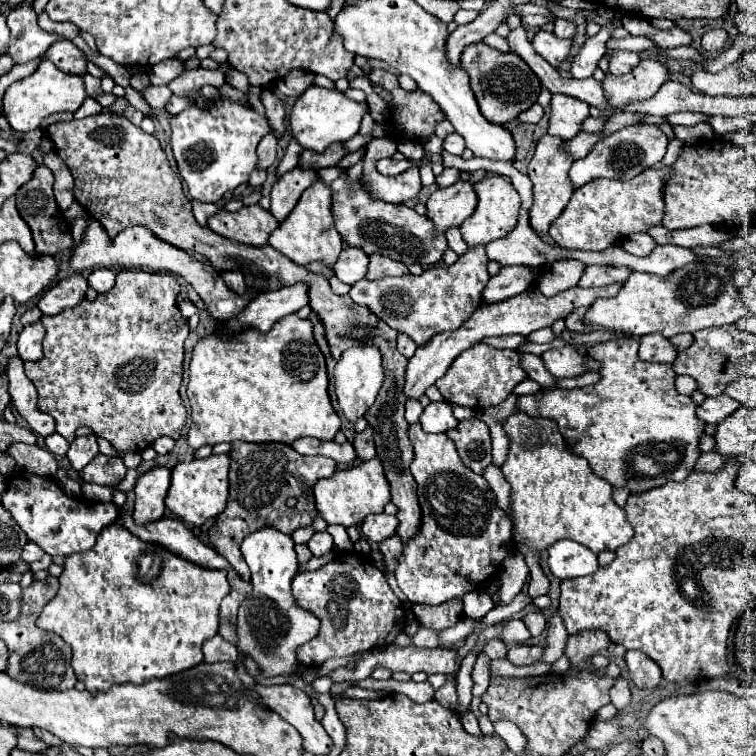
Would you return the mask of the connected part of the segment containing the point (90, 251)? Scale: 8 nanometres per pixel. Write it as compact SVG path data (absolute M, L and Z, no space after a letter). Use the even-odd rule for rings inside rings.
M89 219L87 229L83 233L83 239L79 243L73 245L71 249L71 259L69 259L69 267L75 273L83 273L83 271L93 271L99 267L105 269L113 269L113 271L121 271L125 269L145 269L145 271L165 271L165 273L175 273L179 277L183 277L203 299L207 313L215 319L215 321L227 321L231 317L235 317L249 301L251 301L251 289L247 295L235 295L229 287L225 287L221 275L209 265L209 263L199 263L197 259L193 259L187 251L181 251L179 247L173 247L171 243L165 243L163 239L157 239L157 235L153 235L153 231L149 231L147 227L129 227L125 231L121 231L116 237L109 237L107 231L99 225L95 219ZM231 299L233 301L233 309L225 311L221 309L221 301Z

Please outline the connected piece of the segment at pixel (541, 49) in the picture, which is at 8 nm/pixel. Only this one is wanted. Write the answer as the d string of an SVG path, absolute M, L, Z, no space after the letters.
M541 29L541 31L537 31L535 37L533 37L533 47L535 47L535 51L537 51L543 59L547 59L553 67L559 67L561 61L569 55L571 41L559 39L559 37L555 37L553 33Z

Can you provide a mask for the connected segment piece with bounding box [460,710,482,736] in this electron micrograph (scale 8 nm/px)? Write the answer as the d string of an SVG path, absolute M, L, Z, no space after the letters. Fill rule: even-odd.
M468 710L460 716L464 729L471 735L479 736L482 734L477 718Z

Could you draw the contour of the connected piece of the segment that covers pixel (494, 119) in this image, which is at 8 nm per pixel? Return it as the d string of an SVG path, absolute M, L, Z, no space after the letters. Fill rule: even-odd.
M485 43L467 45L461 55L461 67L469 75L469 83L483 117L495 125L505 125L519 113L527 111L537 101L537 95L541 91L537 75L525 67L525 61L519 55L497 51Z

